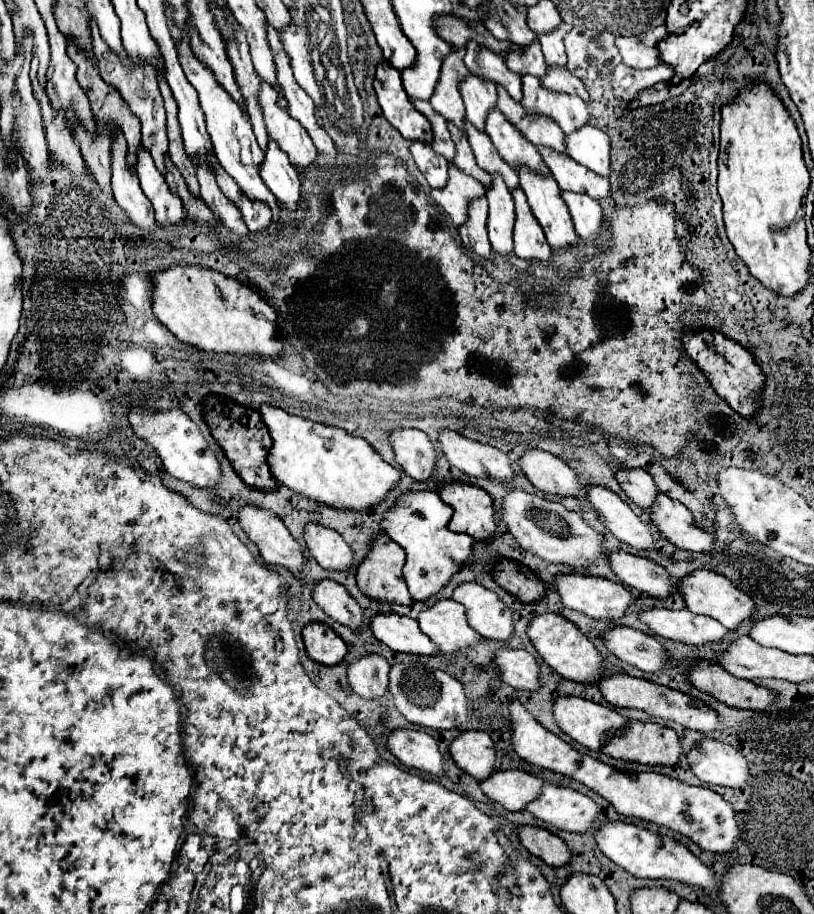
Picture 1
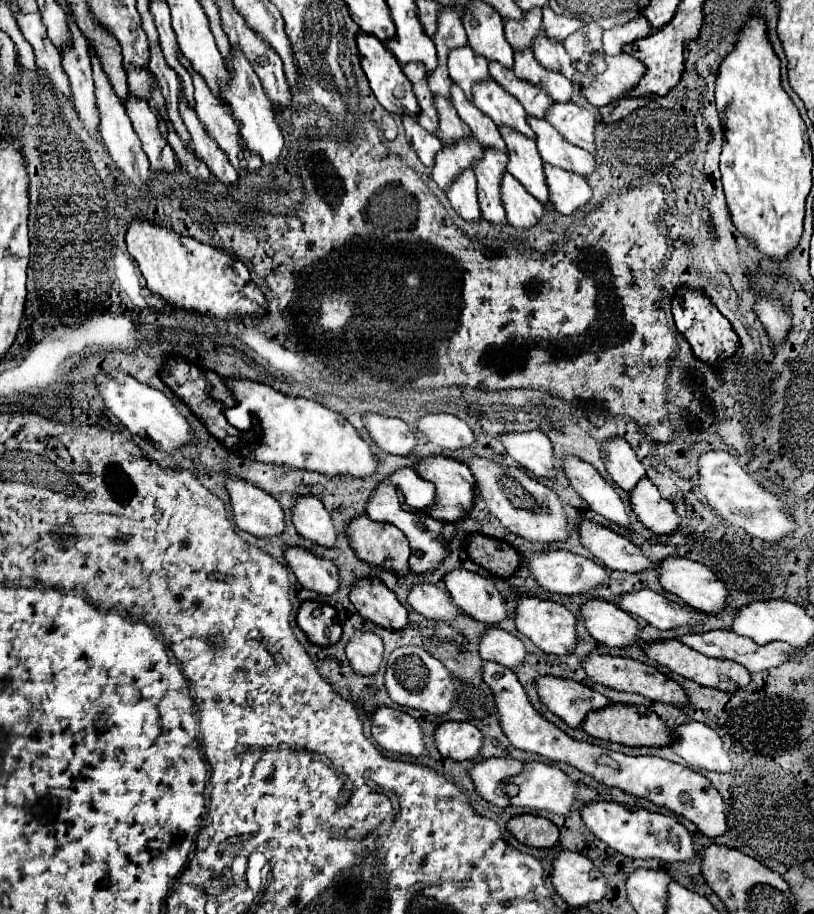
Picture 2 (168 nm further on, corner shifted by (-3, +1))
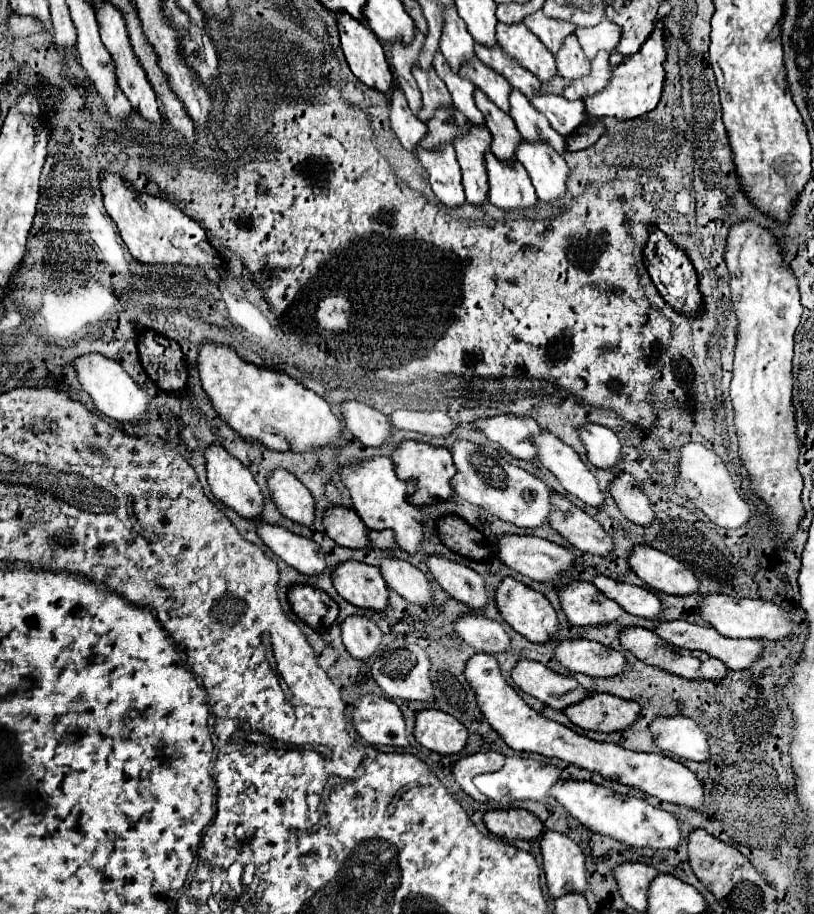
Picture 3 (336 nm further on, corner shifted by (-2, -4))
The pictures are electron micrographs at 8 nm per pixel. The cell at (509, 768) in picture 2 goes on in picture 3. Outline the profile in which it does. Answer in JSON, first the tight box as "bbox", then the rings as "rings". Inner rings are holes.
{"bbox":[452,753,504,803],"rings":[[[474,753],[468,757],[462,757],[452,773],[458,781],[458,785],[464,789],[464,793],[468,793],[472,799],[480,801],[480,803],[488,803],[488,797],[482,795],[476,785],[474,785],[474,777],[482,775],[482,773],[494,773],[500,771],[504,767],[504,755],[500,753]]]}

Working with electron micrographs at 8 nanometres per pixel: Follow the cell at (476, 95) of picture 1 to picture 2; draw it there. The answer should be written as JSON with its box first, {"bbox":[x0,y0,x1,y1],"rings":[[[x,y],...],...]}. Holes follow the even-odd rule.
{"bbox":[449,44,489,100],"rings":[[[469,44],[455,48],[449,52],[449,76],[463,88],[463,92],[471,100],[471,86],[477,80],[485,80],[489,76],[487,58],[471,52]]]}

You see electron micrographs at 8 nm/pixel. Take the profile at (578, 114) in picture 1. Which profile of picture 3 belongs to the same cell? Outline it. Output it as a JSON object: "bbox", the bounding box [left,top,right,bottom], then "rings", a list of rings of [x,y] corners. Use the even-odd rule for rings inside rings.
{"bbox":[496,25,556,83],"rings":[[[504,25],[496,27],[498,45],[524,69],[534,73],[542,83],[550,83],[556,75],[556,59],[546,51],[542,41],[524,25]]]}

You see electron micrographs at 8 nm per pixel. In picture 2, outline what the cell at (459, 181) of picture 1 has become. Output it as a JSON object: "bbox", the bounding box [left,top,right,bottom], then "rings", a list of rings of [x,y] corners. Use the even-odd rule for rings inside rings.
{"bbox":[433,138,483,190],"rings":[[[467,138],[467,142],[455,142],[455,146],[443,146],[439,154],[435,154],[435,166],[433,166],[433,180],[441,190],[447,190],[447,186],[453,182],[461,170],[471,168],[475,160],[483,156],[483,148],[475,138]]]}

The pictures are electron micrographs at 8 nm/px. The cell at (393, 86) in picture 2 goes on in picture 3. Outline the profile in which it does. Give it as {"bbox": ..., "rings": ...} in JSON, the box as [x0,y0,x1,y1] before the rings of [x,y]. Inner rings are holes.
{"bbox":[338,15,394,93],"rings":[[[338,15],[340,43],[352,73],[370,89],[390,93],[394,89],[394,75],[382,51],[382,43],[374,31],[350,15]]]}

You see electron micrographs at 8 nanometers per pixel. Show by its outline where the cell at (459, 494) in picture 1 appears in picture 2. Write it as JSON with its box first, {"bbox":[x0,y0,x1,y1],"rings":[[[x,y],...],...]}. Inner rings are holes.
{"bbox":[415,454,475,522],"rings":[[[433,454],[433,456],[427,456],[421,462],[417,462],[415,464],[415,472],[421,478],[425,478],[425,480],[435,484],[435,506],[431,506],[431,510],[429,510],[429,514],[435,520],[455,522],[455,520],[459,520],[459,518],[469,514],[473,498],[475,498],[475,478],[473,478],[473,474],[471,474],[467,464],[463,464],[463,462],[455,460],[455,458],[449,458],[449,456]]]}

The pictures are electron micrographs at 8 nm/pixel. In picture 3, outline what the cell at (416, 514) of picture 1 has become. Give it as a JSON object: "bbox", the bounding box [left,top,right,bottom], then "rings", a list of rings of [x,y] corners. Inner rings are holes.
{"bbox":[342,457,424,555],"rings":[[[374,457],[368,461],[362,461],[354,467],[342,469],[342,481],[350,489],[354,511],[364,521],[368,529],[392,529],[396,533],[396,541],[400,549],[404,549],[408,555],[418,555],[422,551],[424,541],[424,527],[422,527],[422,511],[408,503],[408,497],[416,493],[416,481],[408,479],[402,481],[396,475],[396,465],[390,457]]]}

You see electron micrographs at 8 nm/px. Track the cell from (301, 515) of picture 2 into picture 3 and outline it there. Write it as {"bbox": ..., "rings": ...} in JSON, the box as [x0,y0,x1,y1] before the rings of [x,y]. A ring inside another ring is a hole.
{"bbox":[268,471,316,527],"rings":[[[274,471],[272,477],[268,479],[270,487],[270,497],[276,503],[278,511],[288,517],[290,521],[312,527],[314,515],[316,515],[316,505],[310,495],[310,491],[288,471]]]}

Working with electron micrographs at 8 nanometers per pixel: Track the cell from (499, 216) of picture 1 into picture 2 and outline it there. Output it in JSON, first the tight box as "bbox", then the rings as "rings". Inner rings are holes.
{"bbox":[473,150,507,224],"rings":[[[483,150],[483,158],[473,162],[481,216],[495,224],[507,222],[505,210],[499,200],[499,188],[505,168],[507,168],[507,154],[501,150]]]}

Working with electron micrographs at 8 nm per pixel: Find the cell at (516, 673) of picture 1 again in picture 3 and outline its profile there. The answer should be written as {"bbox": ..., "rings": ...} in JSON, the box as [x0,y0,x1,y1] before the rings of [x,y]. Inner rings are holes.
{"bbox":[454,615,510,653],"rings":[[[462,615],[454,623],[454,631],[478,653],[504,653],[510,649],[510,637],[504,627],[484,615]]]}

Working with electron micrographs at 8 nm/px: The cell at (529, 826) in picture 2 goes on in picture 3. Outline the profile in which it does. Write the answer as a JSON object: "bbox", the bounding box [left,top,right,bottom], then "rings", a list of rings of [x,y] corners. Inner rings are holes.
{"bbox":[484,809,544,839],"rings":[[[524,809],[510,811],[488,811],[484,815],[484,823],[490,833],[496,833],[502,839],[538,839],[544,835],[544,823]]]}

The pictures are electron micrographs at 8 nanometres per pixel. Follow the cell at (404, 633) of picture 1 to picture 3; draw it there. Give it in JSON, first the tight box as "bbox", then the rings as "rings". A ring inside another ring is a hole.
{"bbox":[332,561,388,611],"rings":[[[350,561],[332,571],[332,583],[340,597],[360,609],[384,611],[388,607],[388,585],[378,567]]]}

